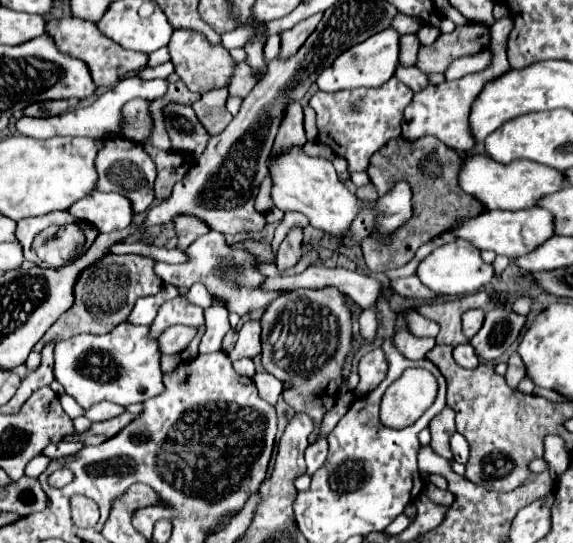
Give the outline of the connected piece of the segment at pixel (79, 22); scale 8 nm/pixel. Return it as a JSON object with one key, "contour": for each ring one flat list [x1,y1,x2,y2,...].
{"contour":[[76,17,52,19,52,21,48,21,46,33,56,39,56,45,58,45,60,51,70,53,70,55,82,59,88,65,88,69,90,69,92,79,96,81,96,85,104,87,104,89,112,87,116,81,128,77,130,73,140,71,148,63,148,55,138,53,138,51,128,51,128,49,120,47,116,41,104,37,98,31,96,23,92,23,92,21,84,21,84,19,76,19]]}

